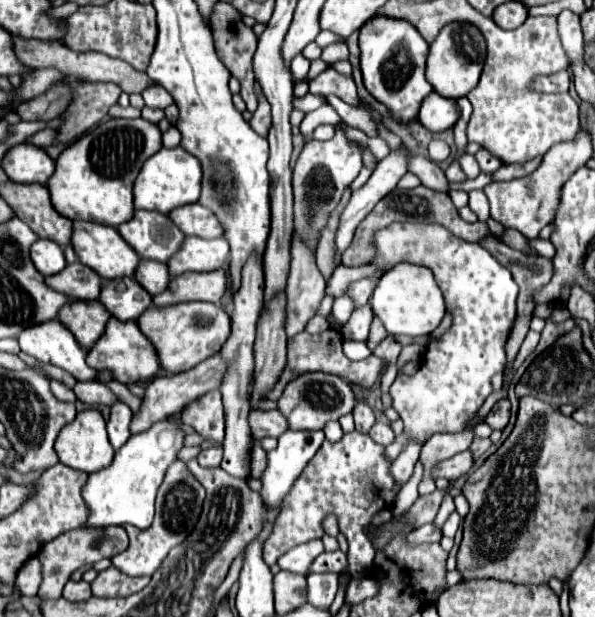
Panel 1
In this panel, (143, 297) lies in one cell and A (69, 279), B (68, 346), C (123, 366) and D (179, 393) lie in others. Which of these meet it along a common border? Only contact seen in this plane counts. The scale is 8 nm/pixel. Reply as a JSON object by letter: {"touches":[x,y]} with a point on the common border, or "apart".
{"A":{"touches":[100,289]},"B":"apart","C":{"touches":[122,320]},"D":"apart"}

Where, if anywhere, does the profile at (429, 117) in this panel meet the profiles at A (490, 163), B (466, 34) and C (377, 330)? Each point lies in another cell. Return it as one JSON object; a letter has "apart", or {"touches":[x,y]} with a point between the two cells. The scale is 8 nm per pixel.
{"A":"apart","B":{"touches":[444,96]},"C":"apart"}

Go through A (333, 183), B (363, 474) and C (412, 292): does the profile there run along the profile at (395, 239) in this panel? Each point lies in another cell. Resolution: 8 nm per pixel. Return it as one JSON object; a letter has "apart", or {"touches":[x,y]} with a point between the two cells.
{"A":"apart","B":{"touches":[385,456]},"C":{"touches":[433,277]}}

